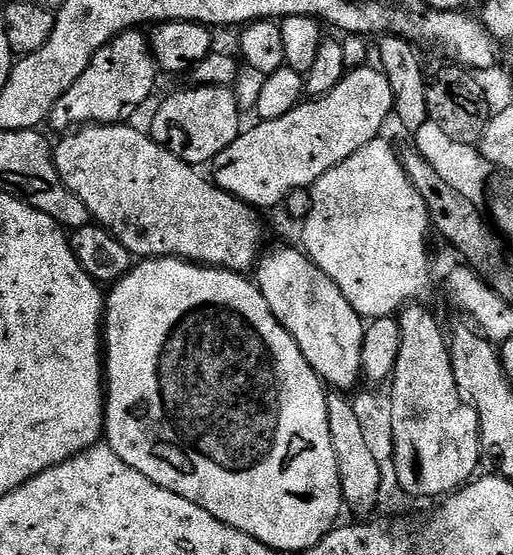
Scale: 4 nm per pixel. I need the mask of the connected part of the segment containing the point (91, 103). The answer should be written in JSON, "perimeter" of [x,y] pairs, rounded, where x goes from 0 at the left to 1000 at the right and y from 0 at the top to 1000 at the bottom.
{"perimeter":[[[251,52],[218,70],[172,114],[164,135],[125,164],[125,171],[101,193],[94,225],[119,236],[136,236],[162,225],[228,225],[255,216],[253,209],[300,168],[300,151],[312,141],[308,114],[292,85],[287,61]]]}

